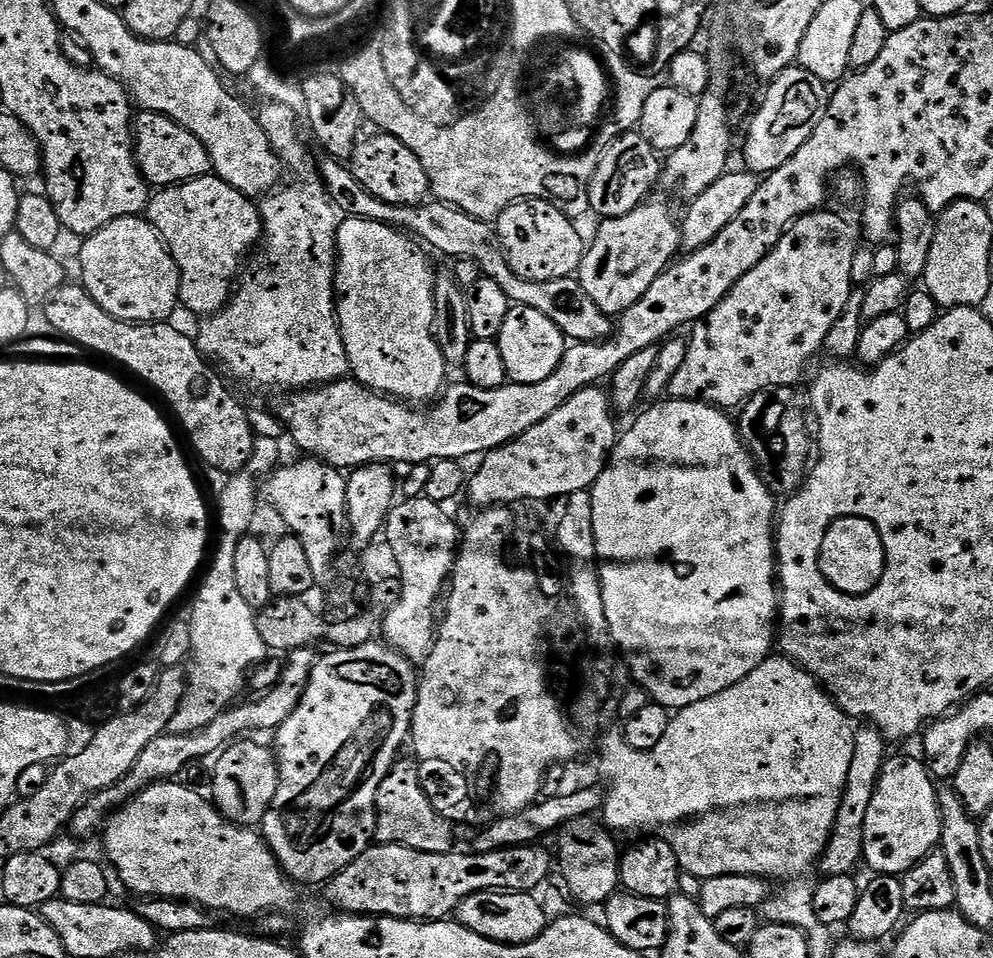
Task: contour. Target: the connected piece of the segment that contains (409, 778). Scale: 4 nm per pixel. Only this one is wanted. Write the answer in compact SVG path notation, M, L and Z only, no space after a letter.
M397 759L386 774L376 799L376 840L382 844L401 844L430 854L453 851L452 828L447 819L435 812L421 784L421 765L415 759Z

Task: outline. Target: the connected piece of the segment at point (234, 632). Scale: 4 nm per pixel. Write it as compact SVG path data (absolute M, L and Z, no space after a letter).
M247 471L229 475L220 492L220 528L224 533L220 536L220 549L216 552L212 569L203 573L204 581L200 584L200 593L192 604L192 616L188 620L192 669L189 667L186 672L188 689L178 706L178 714L170 718L168 732L174 735L202 731L220 713L233 707L240 687L244 682L246 684L250 673L270 652L262 642L262 634L258 634L256 612L246 602L246 598L238 594L238 581L234 579L236 547L243 536L249 535L251 528L248 527L256 516L258 480L256 484L255 478L248 475Z

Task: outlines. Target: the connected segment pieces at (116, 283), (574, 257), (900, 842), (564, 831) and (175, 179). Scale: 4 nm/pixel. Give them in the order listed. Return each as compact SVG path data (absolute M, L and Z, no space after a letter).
M127 216L121 220L110 222L102 230L98 230L93 236L87 237L83 241L84 244L80 248L80 276L82 287L94 298L94 302L98 302L98 306L102 306L102 310L106 310L106 314L110 314L119 320L126 320L129 324L151 324L153 322L164 322L169 319L175 308L180 304L180 271L174 262L174 258L168 253L168 245L164 243L163 239L156 232L156 227L148 223L147 219L140 216Z
M520 200L511 204L504 213L498 217L494 224L495 232L500 238L500 245L504 250L504 256L508 260L509 267L514 274L522 279L534 282L550 282L551 279L566 279L575 277L580 271L580 263L584 257L586 240L580 237L577 225L569 220L566 214L562 214L553 204L545 200Z
M889 755L881 768L877 788L866 813L863 863L869 864L873 873L881 876L903 877L926 854L940 843L940 807L938 806L937 781L929 774L923 759L912 756Z
M592 818L571 820L558 833L560 856L558 852L558 872L564 875L568 892L580 904L602 906L621 887L620 858L621 849L616 849L617 837L603 823Z
M141 111L134 120L134 151L136 165L148 181L149 185L163 190L173 184L184 184L188 180L196 180L199 176L207 176L212 172L210 154L190 130L183 128L178 122L166 118L161 112Z

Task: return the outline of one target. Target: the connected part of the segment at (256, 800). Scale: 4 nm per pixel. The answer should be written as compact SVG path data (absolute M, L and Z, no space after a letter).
M252 738L232 742L219 753L216 761L220 761L212 772L210 791L210 799L224 819L239 824L241 828L252 828L263 821L269 806L274 802L280 781L280 767L276 765L275 751L269 745L267 748L264 744L255 744L248 739Z

